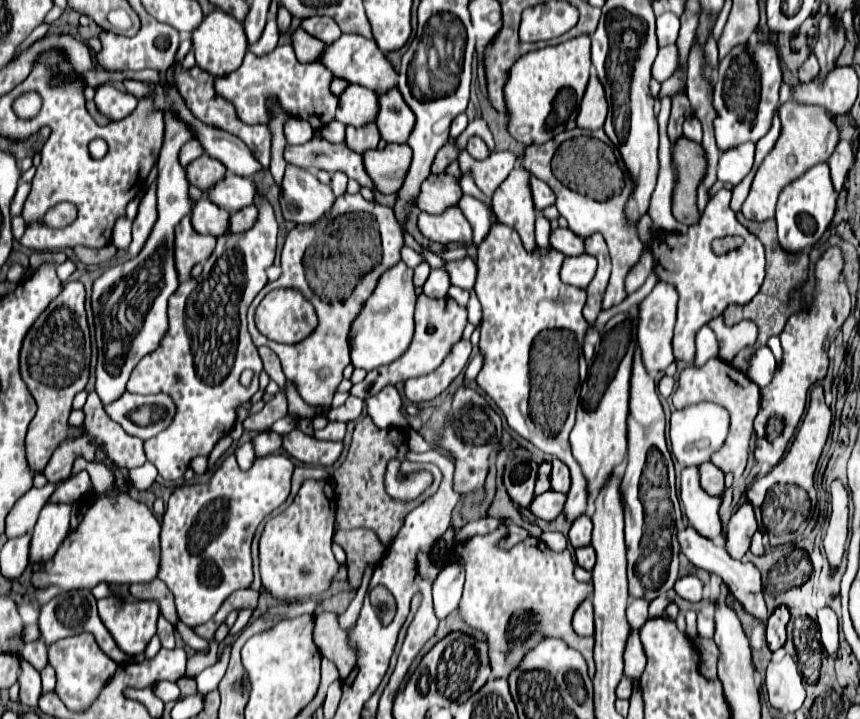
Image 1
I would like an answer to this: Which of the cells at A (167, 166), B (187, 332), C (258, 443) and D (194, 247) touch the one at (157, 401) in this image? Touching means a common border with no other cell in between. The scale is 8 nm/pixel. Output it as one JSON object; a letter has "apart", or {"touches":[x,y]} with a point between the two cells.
{"A":{"touches":[115,399]},"B":{"touches":[157,393]},"C":"apart","D":"apart"}

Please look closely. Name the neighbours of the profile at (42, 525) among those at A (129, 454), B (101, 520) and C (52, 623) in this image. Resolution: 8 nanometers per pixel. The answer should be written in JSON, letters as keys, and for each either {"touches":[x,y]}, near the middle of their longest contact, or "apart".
{"A":"apart","B":{"touches":[55,551]},"C":"apart"}

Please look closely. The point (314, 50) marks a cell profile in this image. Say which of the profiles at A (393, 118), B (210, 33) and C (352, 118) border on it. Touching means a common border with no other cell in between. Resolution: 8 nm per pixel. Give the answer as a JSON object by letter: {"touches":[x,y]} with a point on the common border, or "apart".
{"A":"apart","B":"apart","C":"apart"}

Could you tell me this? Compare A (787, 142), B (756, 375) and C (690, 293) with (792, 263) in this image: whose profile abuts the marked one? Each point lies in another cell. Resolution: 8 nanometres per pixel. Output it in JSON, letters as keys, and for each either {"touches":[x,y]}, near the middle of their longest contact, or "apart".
{"A":{"touches":[754,220]},"B":{"touches":[751,355]},"C":{"touches":[765,266]}}

